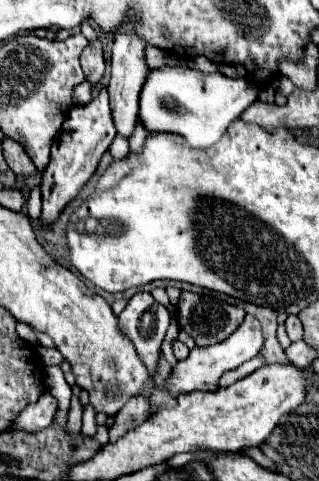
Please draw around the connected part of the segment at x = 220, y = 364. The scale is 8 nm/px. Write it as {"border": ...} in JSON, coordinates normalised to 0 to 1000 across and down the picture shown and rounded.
{"border":[[[768,657],[762,674],[737,686],[737,694],[724,694],[705,711],[687,711],[687,715],[668,715],[668,719],[649,719],[649,723],[605,723],[592,744],[561,753],[542,773],[536,773],[536,786],[524,794],[524,815],[536,815],[542,823],[561,823],[561,819],[586,819],[599,811],[680,811],[680,790],[755,761],[762,753],[787,748],[793,740],[812,736],[812,728],[824,723],[831,715],[831,703],[824,703],[824,686],[818,686],[818,674],[799,657]]]}

